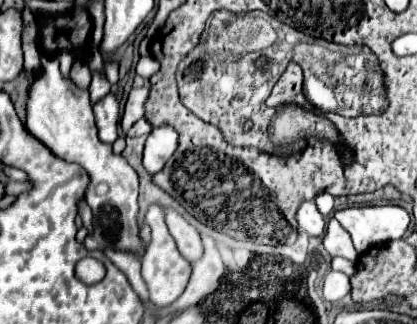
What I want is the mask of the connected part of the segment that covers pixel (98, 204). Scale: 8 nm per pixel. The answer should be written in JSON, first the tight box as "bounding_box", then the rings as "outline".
{"bounding_box":[27,55,145,259],"outline":[[[41,55],[41,75],[29,87],[27,101],[27,129],[39,139],[53,155],[67,163],[81,165],[89,175],[89,187],[85,199],[93,211],[93,231],[85,237],[87,249],[117,249],[129,251],[143,259],[145,243],[139,235],[139,181],[135,169],[123,155],[115,155],[109,143],[103,143],[97,135],[89,93],[79,89],[73,81],[65,81],[59,71],[59,59]]]}

